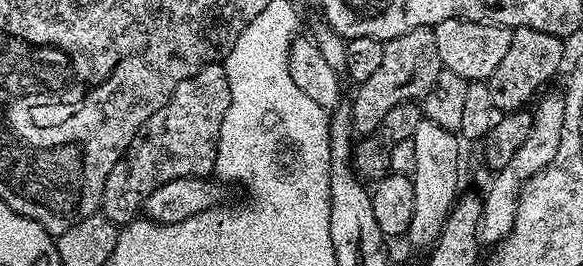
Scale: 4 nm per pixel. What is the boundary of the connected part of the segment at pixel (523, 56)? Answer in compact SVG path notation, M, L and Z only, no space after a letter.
M516 27L511 36L511 48L507 48L499 68L495 68L495 72L487 79L495 110L508 112L526 109L530 105L528 102L532 103L538 97L537 89L547 85L556 76L565 58L565 45L562 39L551 36L551 32Z

